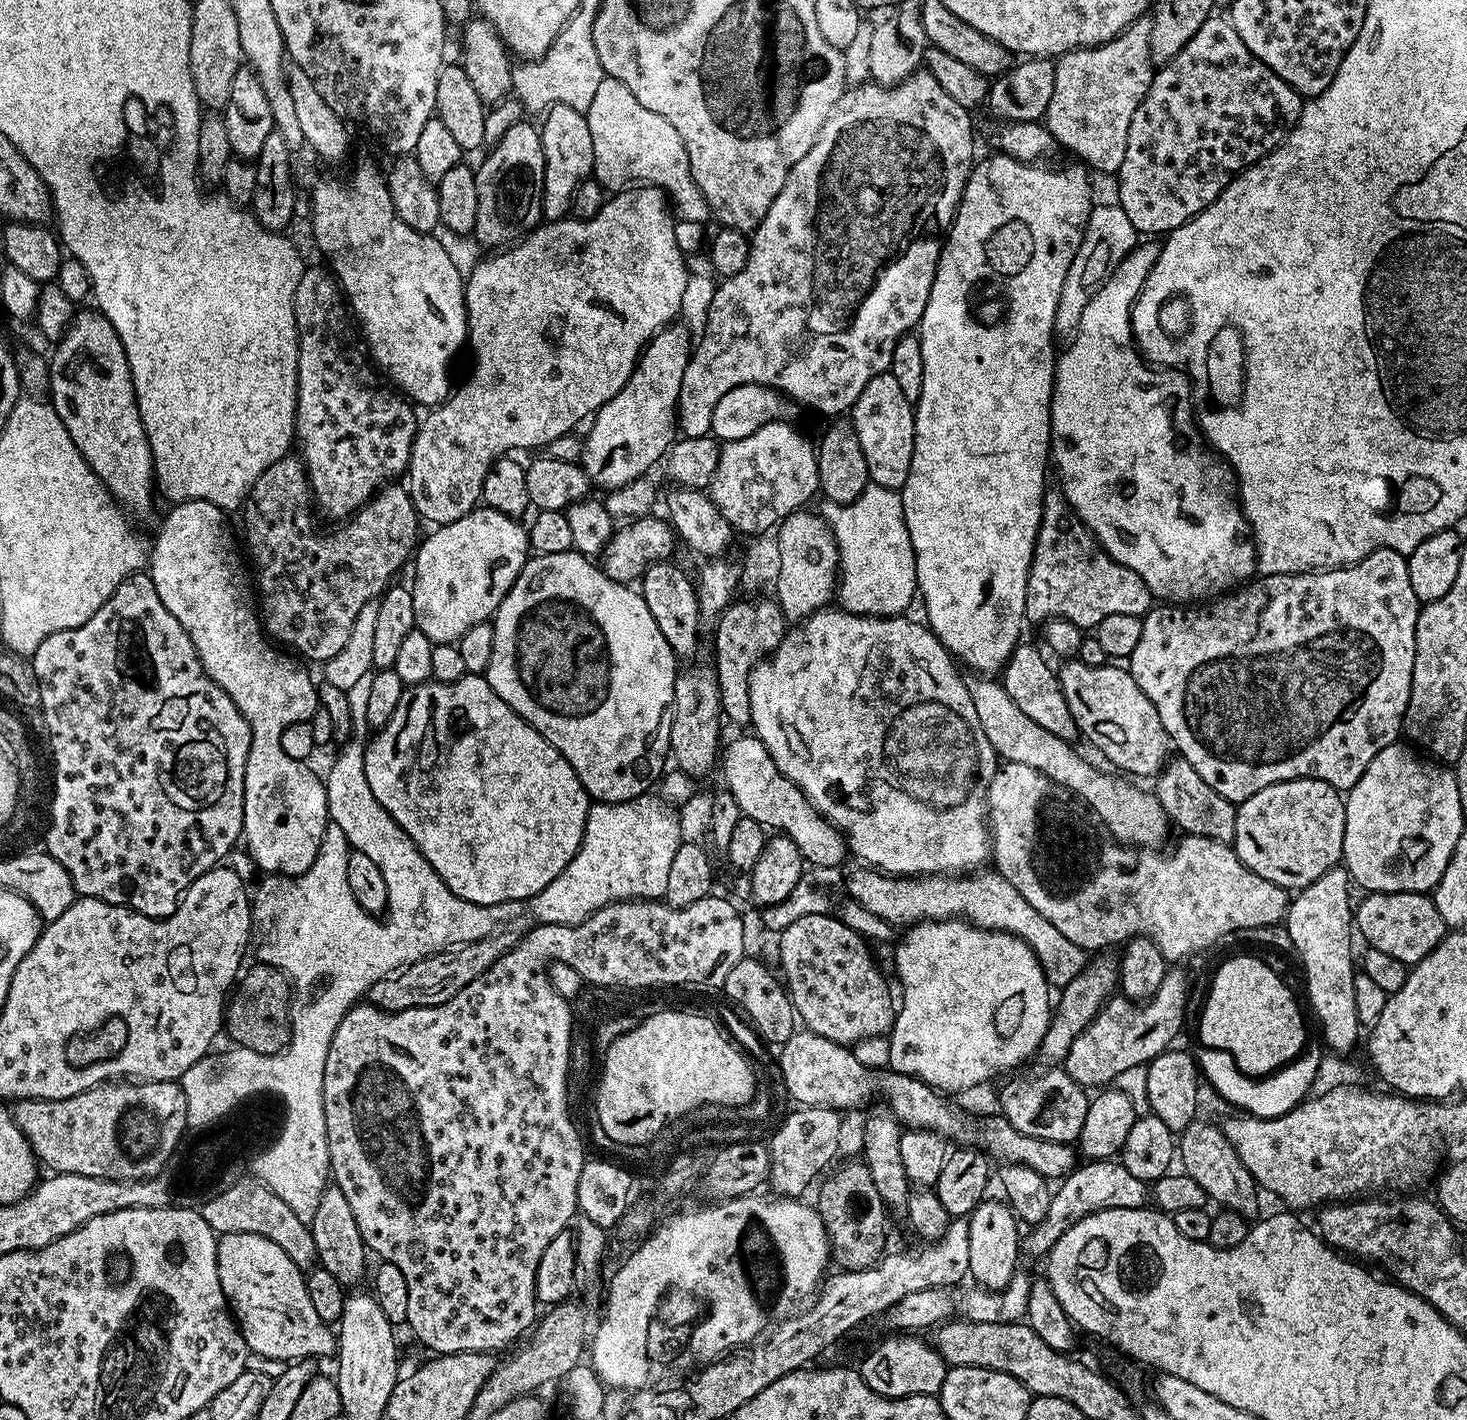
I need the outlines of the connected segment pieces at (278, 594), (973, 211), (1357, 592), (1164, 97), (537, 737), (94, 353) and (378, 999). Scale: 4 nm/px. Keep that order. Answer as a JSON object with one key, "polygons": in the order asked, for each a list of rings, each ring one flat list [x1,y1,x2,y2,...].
{"polygons":[[[296,454,284,456,274,462,274,466,266,466,266,470,258,474,258,482,254,482,243,502,243,512,244,521,240,524,244,531,243,547,250,564,252,559,256,567,254,584,258,589,258,612,262,617,262,627,277,645,291,650,305,661,329,660,338,654,338,650,342,650,342,646,346,646,346,638,350,638,354,618,358,618,362,606,384,595,384,589,393,583,392,575,407,560,409,563,421,535,421,517,416,514,407,487,400,482,392,482,381,488,369,503,347,517,343,526,333,527,336,528,333,532,316,532,316,524,312,521,314,508,310,503,308,473,304,471,303,460]],[[995,155,989,160,981,159,968,175,956,216,940,249,940,261,930,286,930,298,918,325,922,350,922,394,914,402,914,454,910,462,910,474,900,492,906,530,910,530,910,542,914,546,918,596,921,601,924,599,924,612,928,615,927,627,940,639,949,656,961,665,964,663,965,669,979,674,996,674,1003,669,1016,645,1021,643,1020,627,1026,624,1026,582,1044,509,1044,471,1050,468,1052,446,1052,378,1056,374,1057,362,1054,352,1052,356,1054,310,1058,310,1058,294,1062,294,1066,270,1070,270,1070,262,1074,262,1074,254,1078,254,1088,215,1094,207,1092,188,1088,185,1089,173,1083,167,1064,168,1059,172,1056,168,1044,168,1048,166,1039,163,1023,164,1013,156]],[[1379,548,1356,564,1345,564,1343,568,1295,572,1292,576,1260,576,1237,587,1231,594,1199,606,1153,606,1143,617,1142,638,1138,638,1138,646,1134,646,1132,651,1130,671,1142,694,1154,702,1158,718,1175,751,1177,748,1182,759,1198,770,1202,782,1218,790,1222,798,1239,802,1258,794,1258,790,1266,790,1266,786,1287,780,1321,780,1335,788,1349,790,1362,778,1374,756,1383,747,1397,743,1401,735,1406,706,1410,702,1416,623,1421,607,1422,602,1414,594,1414,586,1410,586,1407,555]],[[1216,19,1207,20,1198,30,1198,34,1194,34,1194,38,1190,38,1190,42,1186,42,1186,46,1182,46,1179,54,1153,75,1138,110,1134,110,1134,118,1130,122,1130,138,1126,138,1126,158,1122,158,1122,166,1118,173,1118,179,1120,179,1118,203,1122,210,1126,210,1126,218,1130,218,1133,233,1145,232,1148,235,1145,237,1160,238,1173,232,1178,226,1190,222,1200,212,1206,211,1220,197,1226,185,1231,180,1235,180,1248,165,1257,164,1263,156,1273,152,1292,133,1300,117,1302,97,1286,82,1282,82,1282,78,1278,78,1278,74,1274,74,1274,70,1270,70,1257,56,1250,54,1246,42,1242,42,1242,38,1238,38,1238,34,1232,29,1232,25,1227,19]],[[466,674,461,680,455,680,449,684,414,684,405,687,398,707,386,726,382,726,367,742,365,750,366,779,370,784,377,802,393,816,398,824,410,836,414,846,425,856,426,862,440,876,442,882,458,898,475,904,505,904,507,900,519,900,528,902,531,896,539,892,549,891,550,886,555,885,558,874,566,870,566,866,576,857,580,849,580,843,584,837,584,827,590,807,590,797,587,790,582,786,578,774,574,774,574,766,562,758,534,726,530,726,494,690,489,686,487,679,480,674]],[[98,310,91,311,77,311,73,315,71,324,55,345,56,353,50,356,50,407,58,414,62,426,80,451,80,459,88,464,89,472,94,473,103,482,112,499,129,513,144,512,151,506,152,492,154,493,152,452,149,450,148,439,140,421,130,366,126,362,124,347,114,326]],[[512,922,481,940,444,948,440,952,435,952,433,956,424,956,418,962,374,982,374,986,370,986,366,993,367,1003,384,1012,401,1012,411,1008,429,1008,445,1004,450,998,454,998,454,994,458,994,458,990,470,986,474,978,486,974,486,970,490,970,490,966,494,966,494,962,498,962,502,954,506,954,520,941,525,931,525,925]]]}

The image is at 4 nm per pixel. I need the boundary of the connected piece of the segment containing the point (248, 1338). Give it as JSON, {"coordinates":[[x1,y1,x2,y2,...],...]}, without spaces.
{"coordinates":[[223,1234,217,1239,218,1282,222,1282,222,1294,228,1300,229,1309,240,1326,240,1333,253,1357,265,1356,268,1360,295,1362,328,1356,337,1351,338,1336,330,1329,329,1321,323,1320,310,1302,306,1290,305,1273,290,1258,282,1246,274,1246,270,1238,258,1234]]}

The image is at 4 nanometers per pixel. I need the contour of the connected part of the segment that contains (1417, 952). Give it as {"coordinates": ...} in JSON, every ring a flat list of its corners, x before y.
{"coordinates":[[1368,892,1364,897,1365,900,1354,908,1354,928,1368,948,1382,950,1382,954,1390,954,1390,958,1398,958,1398,962,1411,966,1422,962,1426,954,1433,952,1444,941,1446,925,1431,895,1423,892]]}

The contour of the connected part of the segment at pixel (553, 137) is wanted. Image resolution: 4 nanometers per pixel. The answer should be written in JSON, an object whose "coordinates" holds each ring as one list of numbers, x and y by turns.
{"coordinates":[[552,106,547,109,544,124,540,128,542,148,546,158,544,171,544,220,551,222,563,220,572,211,572,199,578,186,593,175,594,138,590,138,590,126,585,113,576,112,572,108]]}

